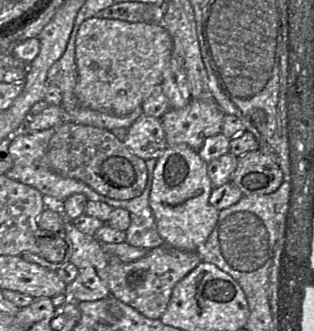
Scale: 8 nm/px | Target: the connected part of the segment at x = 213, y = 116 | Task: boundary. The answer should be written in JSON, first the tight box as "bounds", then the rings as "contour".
{"bounds":[160,99,225,151],"contour":[[[191,99],[183,108],[171,108],[160,118],[160,121],[169,146],[188,146],[198,151],[209,137],[221,133],[224,116],[225,113],[216,102],[209,103]]]}

